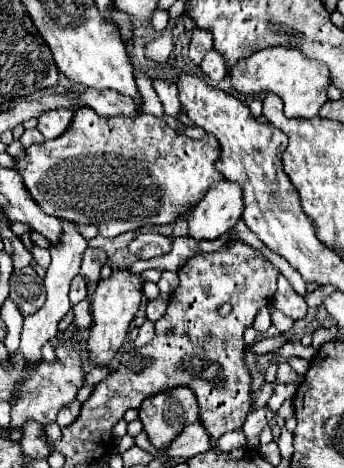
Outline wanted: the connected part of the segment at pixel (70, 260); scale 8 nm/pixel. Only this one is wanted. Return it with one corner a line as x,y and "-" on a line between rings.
63,221
63,227
65,227
65,235
63,235
63,241
61,245
57,247
51,247
51,265
47,269
47,275
45,275
45,289
47,289
47,301
45,305
33,313
31,317
25,319
23,323
23,333
21,333
21,353
25,355
25,359
35,365
37,361
41,361
41,345
49,343
57,331
59,331
59,321
65,317
65,313
71,309
71,301
67,297
69,293
69,285
71,285
71,279
75,275
79,275
79,265
81,265
81,255
83,251
87,249
87,241
79,235
75,223
65,223

